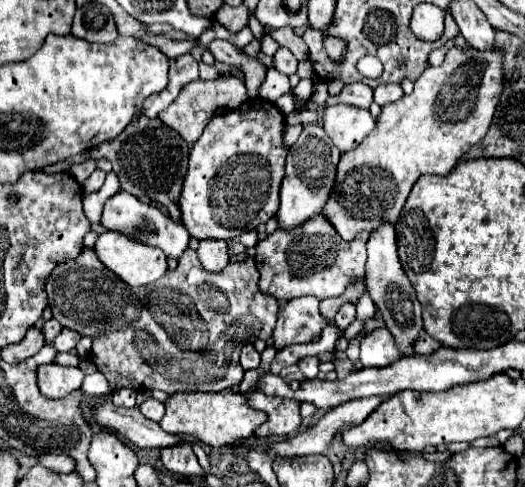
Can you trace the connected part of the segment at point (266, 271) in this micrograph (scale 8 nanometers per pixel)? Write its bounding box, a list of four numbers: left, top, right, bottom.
[255,216,369,302]

